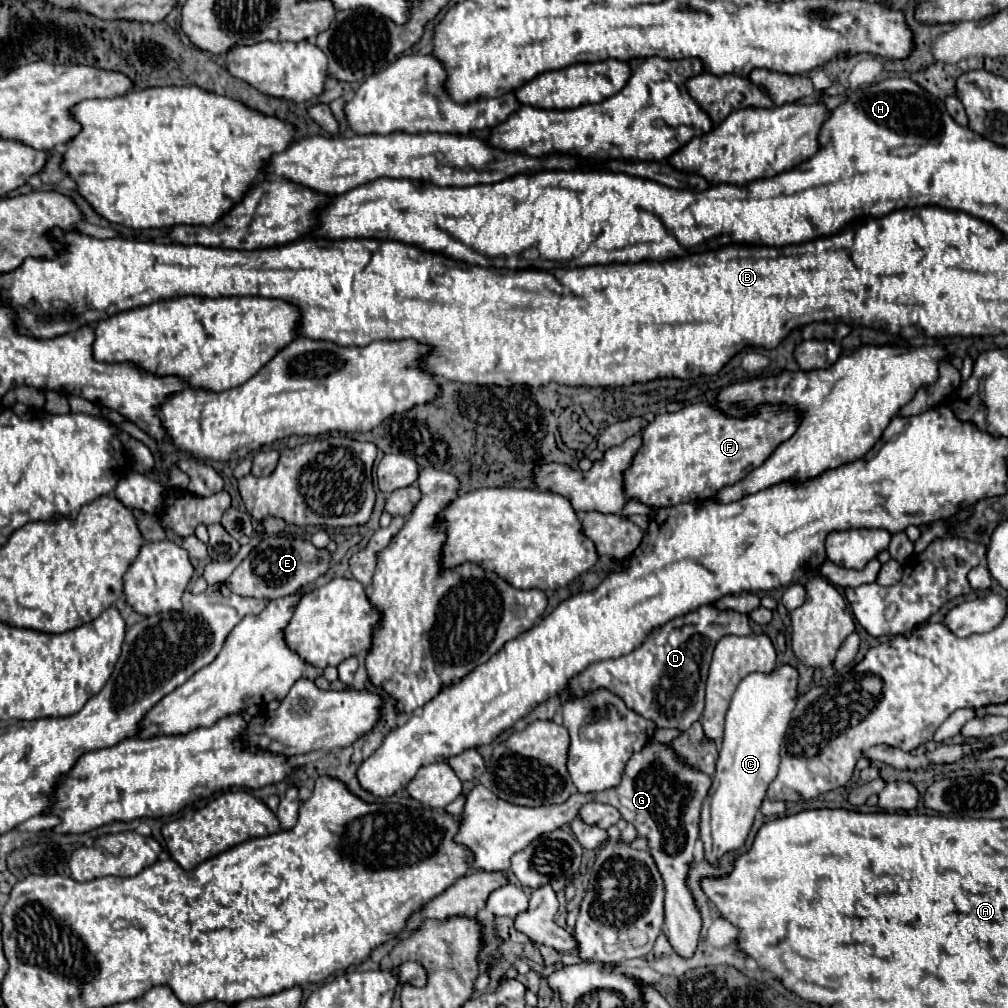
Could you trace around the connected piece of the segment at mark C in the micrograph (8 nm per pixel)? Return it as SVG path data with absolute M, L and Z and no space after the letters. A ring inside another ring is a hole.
M782 666L770 674L748 674L736 688L730 708L726 712L726 728L724 728L724 740L720 758L716 762L714 782L708 792L708 798L702 806L702 818L700 818L700 840L704 844L704 856L712 866L720 864L722 854L728 854L732 850L738 850L744 846L748 832L754 824L754 816L762 806L762 800L766 796L768 784L776 778L778 764L780 764L780 744L784 738L784 732L788 728L792 710L796 706L796 680L798 674L792 666Z

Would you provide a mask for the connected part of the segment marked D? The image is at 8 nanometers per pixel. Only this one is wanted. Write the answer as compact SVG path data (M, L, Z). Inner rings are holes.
M710 604L700 606L698 610L678 616L652 630L642 646L630 654L620 656L618 660L602 660L588 666L568 682L568 694L570 698L580 698L580 694L588 694L588 690L606 688L620 696L630 710L652 720L658 728L676 728L684 732L702 716L704 686L716 642L728 634L750 636L752 628L748 620L748 614L732 610L722 612Z

